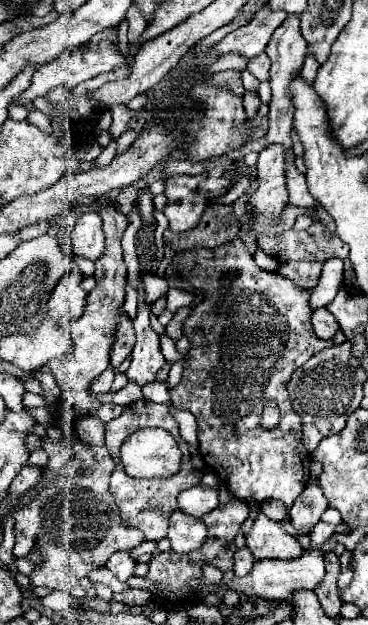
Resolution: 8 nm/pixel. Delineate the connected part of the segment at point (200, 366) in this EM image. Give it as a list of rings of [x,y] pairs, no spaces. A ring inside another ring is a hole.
[[[239,238],[219,246],[215,252],[187,250],[177,254],[171,265],[179,268],[179,275],[185,280],[203,290],[203,302],[199,302],[183,322],[183,332],[191,342],[191,350],[185,356],[187,364],[181,384],[171,390],[171,402],[175,408],[189,410],[197,418],[199,454],[209,470],[223,478],[231,496],[243,502],[281,500],[285,506],[291,506],[309,482],[311,456],[301,448],[301,418],[289,404],[287,382],[313,354],[331,346],[331,340],[321,340],[313,334],[309,306],[311,293],[277,272],[257,268],[247,246]],[[223,270],[229,270],[225,274],[231,274],[227,278],[227,290],[221,290],[221,286],[225,286]],[[269,402],[275,402],[281,414],[281,420],[273,430],[261,426],[261,416]]]

